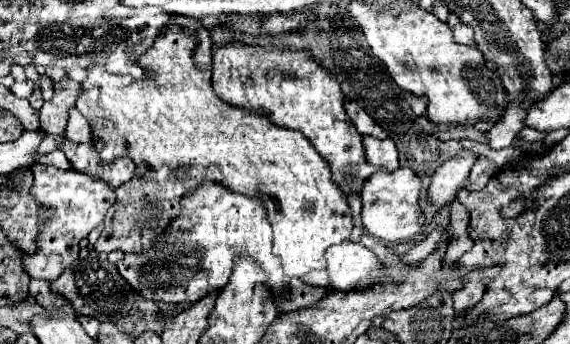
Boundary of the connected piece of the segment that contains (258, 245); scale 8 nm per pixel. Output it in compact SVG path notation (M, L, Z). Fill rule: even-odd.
M204 183L194 193L184 195L180 203L182 203L180 215L176 217L176 221L170 223L168 229L164 229L164 233L158 233L152 239L150 249L144 249L142 253L126 253L124 259L118 263L120 275L124 275L126 283L138 295L144 295L144 297L156 299L156 301L168 301L168 303L188 303L188 301L196 303L202 297L206 297L208 293L214 293L214 289L220 291L228 283L228 277L232 275L232 267L234 267L234 257L242 257L242 255L255 259L269 274L272 279L272 299L278 303L280 315L292 313L296 309L306 309L308 305L316 305L316 301L322 301L328 295L328 289L322 289L322 287L310 289L310 287L290 285L288 297L284 297L286 291L280 281L282 278L280 258L272 253L272 227L266 219L266 209L262 207L262 203L256 197L238 195L238 193L226 191L220 185Z

